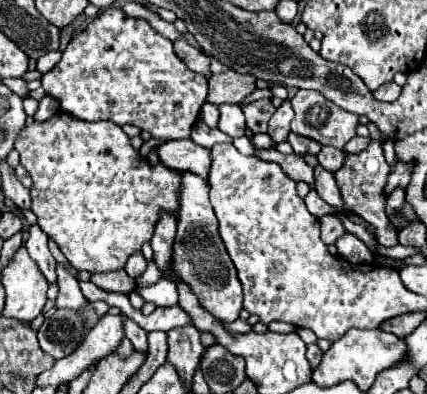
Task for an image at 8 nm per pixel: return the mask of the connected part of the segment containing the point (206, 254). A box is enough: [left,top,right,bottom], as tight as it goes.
[170,173,242,321]

